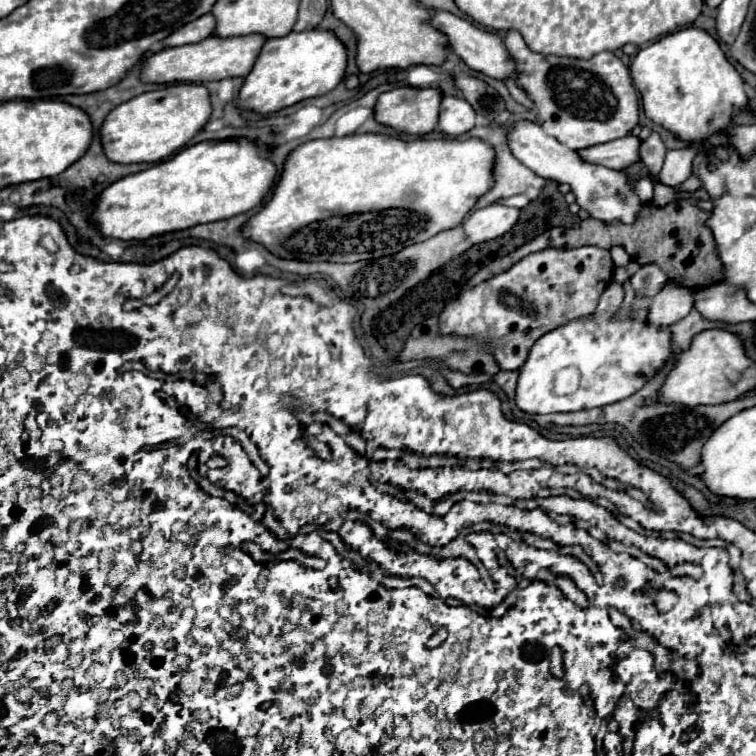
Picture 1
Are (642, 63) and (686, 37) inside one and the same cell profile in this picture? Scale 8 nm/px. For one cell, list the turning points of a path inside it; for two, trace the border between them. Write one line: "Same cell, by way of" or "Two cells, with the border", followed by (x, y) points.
Same cell, by way of (664, 52)

